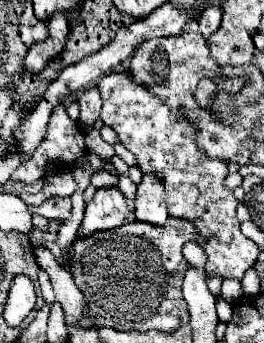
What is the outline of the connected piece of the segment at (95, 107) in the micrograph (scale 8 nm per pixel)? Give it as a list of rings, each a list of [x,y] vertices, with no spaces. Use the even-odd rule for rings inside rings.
[[[88,88],[78,98],[80,104],[80,124],[92,124],[100,116],[100,92],[98,88]]]

